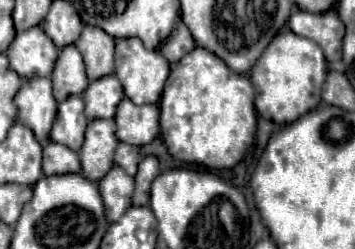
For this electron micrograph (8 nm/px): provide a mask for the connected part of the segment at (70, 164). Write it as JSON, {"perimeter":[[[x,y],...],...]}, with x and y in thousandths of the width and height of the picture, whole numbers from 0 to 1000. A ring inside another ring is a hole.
{"perimeter":[[[141,570],[124,586],[124,643],[118,643],[118,683],[130,707],[146,699],[175,699],[175,691],[225,691],[225,643],[220,618],[175,578]]]}

